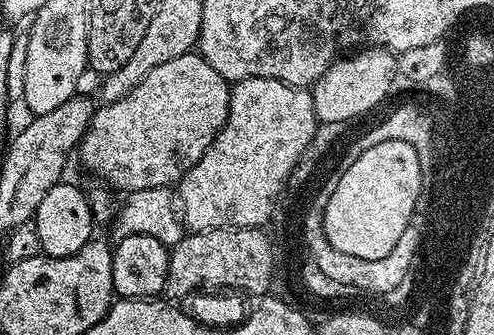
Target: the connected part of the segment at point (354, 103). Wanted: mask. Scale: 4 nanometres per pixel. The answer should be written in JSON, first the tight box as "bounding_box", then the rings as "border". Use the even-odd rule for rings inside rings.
{"bounding_box":[311,48,397,122],"border":[[[363,48],[352,58],[340,57],[331,63],[329,69],[317,79],[311,90],[313,106],[318,106],[318,115],[324,120],[343,120],[351,122],[351,114],[357,119],[374,111],[378,106],[377,99],[383,91],[396,81],[397,58],[392,51],[386,48]]]}

